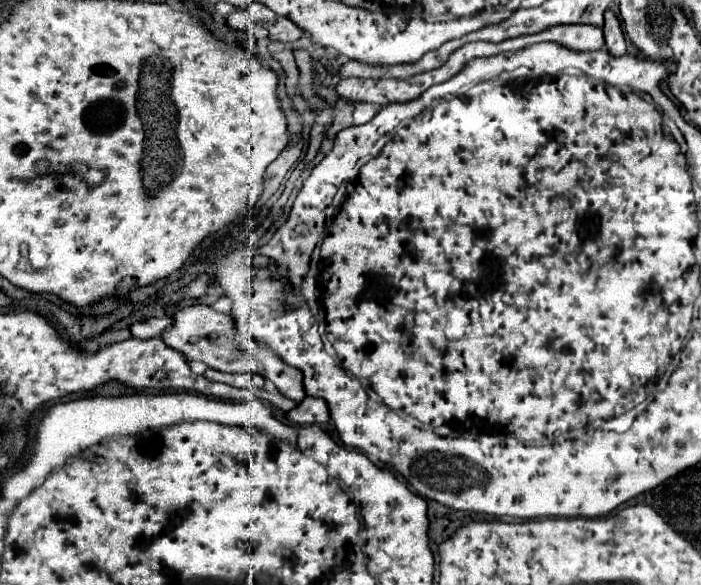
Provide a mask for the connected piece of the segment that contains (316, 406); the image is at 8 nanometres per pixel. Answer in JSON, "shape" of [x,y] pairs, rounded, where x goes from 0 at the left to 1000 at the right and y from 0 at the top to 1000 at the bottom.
{"shape":[[[434,680],[419,701],[408,708],[408,715],[419,725],[448,725],[448,721],[468,721],[471,708],[465,697],[465,687],[459,680]]]}

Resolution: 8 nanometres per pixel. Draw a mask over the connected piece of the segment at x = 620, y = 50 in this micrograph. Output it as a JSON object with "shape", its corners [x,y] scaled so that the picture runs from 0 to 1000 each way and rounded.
{"shape":[[[864,17],[864,24],[862,24],[862,48],[859,51],[862,51],[862,68],[864,68],[867,92],[873,92],[873,96],[893,92],[893,68],[890,68],[884,38],[876,27],[873,17]]]}

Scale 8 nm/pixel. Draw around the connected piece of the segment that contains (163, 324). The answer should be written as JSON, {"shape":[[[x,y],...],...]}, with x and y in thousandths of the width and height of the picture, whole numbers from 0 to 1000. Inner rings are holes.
{"shape":[[[231,540],[231,544],[211,544],[203,550],[194,550],[185,557],[188,574],[200,578],[200,581],[211,581],[211,578],[223,578],[234,568],[234,561],[240,561],[245,554],[245,544]]]}

